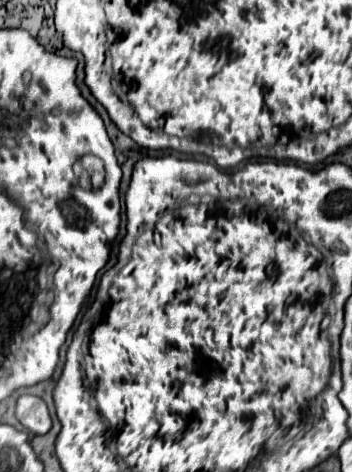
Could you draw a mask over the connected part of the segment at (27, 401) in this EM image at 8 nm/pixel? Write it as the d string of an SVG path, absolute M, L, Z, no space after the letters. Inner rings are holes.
M30 394L20 396L16 416L34 434L48 434L52 428L52 418L50 418L48 406L38 396L30 396Z

